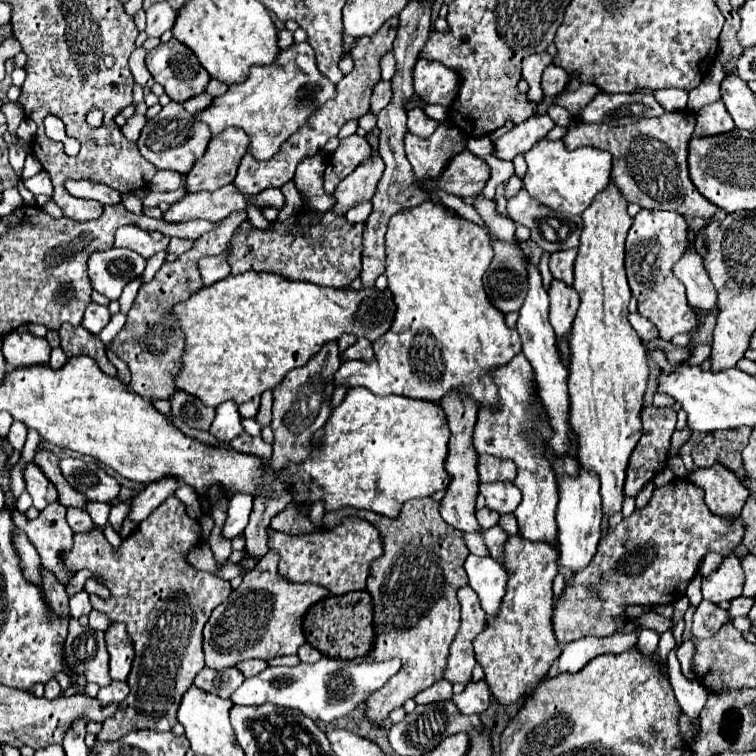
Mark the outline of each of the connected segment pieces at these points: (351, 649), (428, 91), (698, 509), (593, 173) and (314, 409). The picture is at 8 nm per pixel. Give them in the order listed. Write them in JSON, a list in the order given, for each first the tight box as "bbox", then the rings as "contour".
[{"bbox":[303,592,373,658],"contour":[[[349,592],[343,596],[329,596],[309,608],[303,630],[307,642],[329,658],[367,658],[373,648],[373,602],[369,592]]]},{"bbox":[413,60,459,106],"contour":[[[417,60],[413,70],[413,90],[427,104],[449,106],[459,88],[459,76],[433,60]]]},{"bbox":[553,478,745,644],"contour":[[[675,478],[669,484],[655,488],[647,506],[635,508],[635,512],[629,518],[623,518],[615,528],[607,526],[607,534],[599,540],[597,554],[593,556],[589,566],[575,572],[573,578],[565,584],[565,590],[557,598],[553,608],[553,632],[557,642],[567,644],[581,636],[611,636],[615,630],[623,628],[627,606],[675,604],[681,596],[685,596],[685,588],[697,574],[703,558],[709,552],[717,552],[723,558],[733,554],[733,550],[741,544],[743,534],[745,526],[741,516],[737,516],[733,524],[725,524],[725,520],[713,516],[713,512],[709,512],[703,502],[701,488],[691,480]]]},{"bbox":[523,140,611,214],"contour":[[[539,140],[525,154],[525,162],[527,174],[523,180],[523,188],[541,204],[563,214],[583,214],[583,210],[593,202],[595,194],[599,194],[611,180],[609,152],[589,146],[567,150],[563,140]]]},{"bbox":[271,342,341,472],"contour":[[[337,342],[325,344],[319,354],[315,354],[303,368],[295,368],[285,376],[285,380],[273,390],[273,456],[271,456],[271,468],[275,472],[283,470],[287,464],[303,462],[309,458],[311,450],[311,436],[315,430],[319,430],[327,418],[331,416],[331,396],[335,392],[333,376],[339,368],[341,360],[337,354]]]}]

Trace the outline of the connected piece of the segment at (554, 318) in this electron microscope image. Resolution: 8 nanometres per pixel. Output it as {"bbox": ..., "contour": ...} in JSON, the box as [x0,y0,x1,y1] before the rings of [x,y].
{"bbox":[549,280,579,340],"contour":[[[553,280],[549,288],[549,300],[551,300],[549,322],[559,340],[567,338],[579,308],[579,294],[571,286],[565,286],[561,280]]]}

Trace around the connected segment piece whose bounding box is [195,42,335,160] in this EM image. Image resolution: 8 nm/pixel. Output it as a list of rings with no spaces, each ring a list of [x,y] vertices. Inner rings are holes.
[[[303,42],[279,50],[273,64],[253,66],[245,82],[231,84],[223,96],[215,98],[213,104],[207,110],[195,114],[195,118],[205,122],[211,128],[211,134],[219,134],[229,126],[243,128],[251,140],[249,152],[259,160],[269,160],[279,150],[279,146],[303,126],[313,110],[333,96],[335,84],[329,82],[327,76],[321,76],[315,64],[313,48]]]

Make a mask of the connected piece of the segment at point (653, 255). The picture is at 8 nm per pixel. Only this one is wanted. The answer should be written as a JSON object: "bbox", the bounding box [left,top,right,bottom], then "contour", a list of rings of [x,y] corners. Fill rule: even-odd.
{"bbox":[625,210,697,342],"contour":[[[641,210],[633,218],[633,226],[627,236],[627,256],[625,270],[631,286],[631,294],[637,298],[637,312],[655,324],[659,340],[669,342],[677,334],[689,334],[697,328],[697,316],[687,304],[685,286],[681,280],[675,280],[673,266],[689,248],[687,222],[677,212],[665,210]]]}

